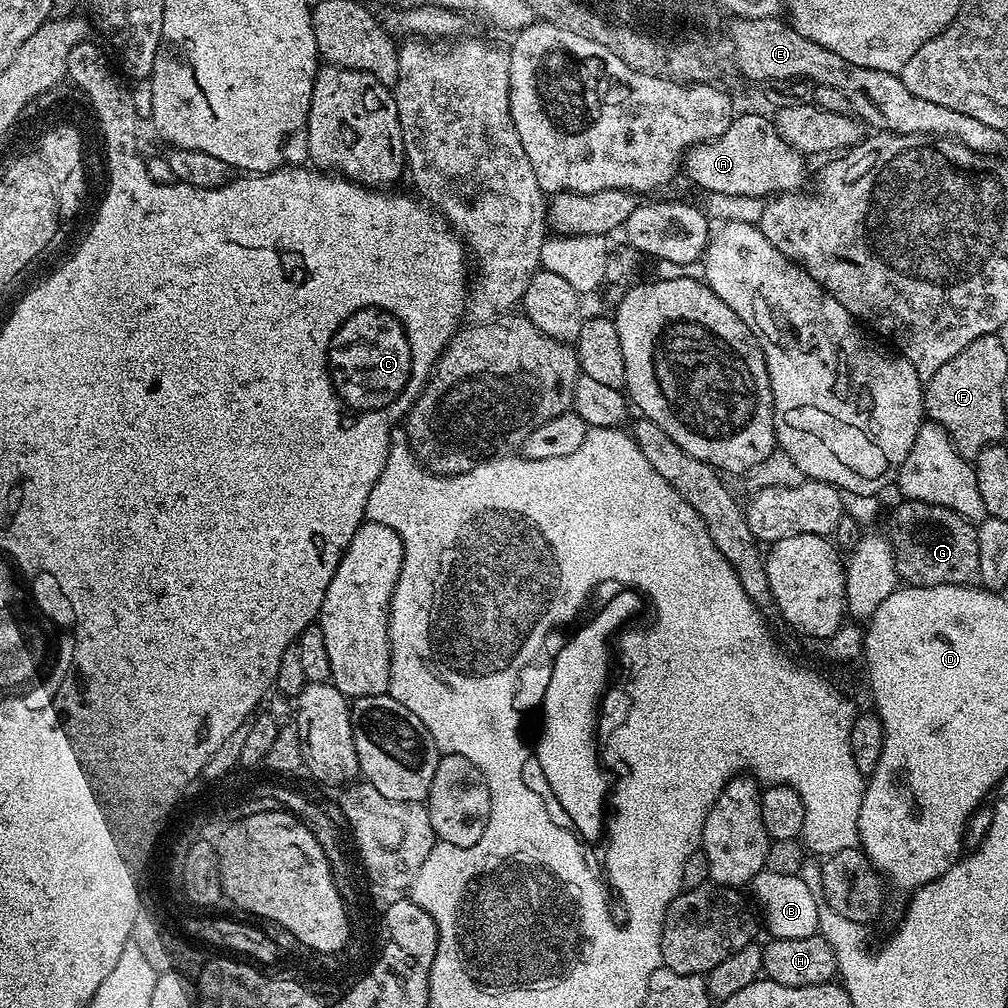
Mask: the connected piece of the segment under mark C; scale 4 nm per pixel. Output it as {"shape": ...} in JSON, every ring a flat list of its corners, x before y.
{"shape":[[360,304,360,308,352,308,344,320,340,320,337,328,332,328,332,336,328,336,328,344,324,344,324,380,328,380,328,388,332,388,332,396,340,403,340,412,348,416,348,420,368,420,368,416,380,416,384,420,384,432,391,437,398,422,403,421,408,412,400,408,400,404,412,404,412,335,408,332,408,320,400,316,400,312,392,312,392,308,384,308,384,304]]}

